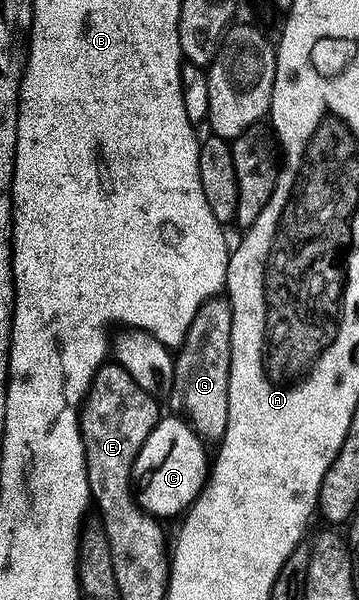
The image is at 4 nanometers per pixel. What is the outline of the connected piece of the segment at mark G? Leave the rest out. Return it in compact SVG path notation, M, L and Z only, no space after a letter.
M227 297L211 298L194 320L176 358L176 389L180 406L193 430L205 440L224 441L230 412L230 372L234 316Z

